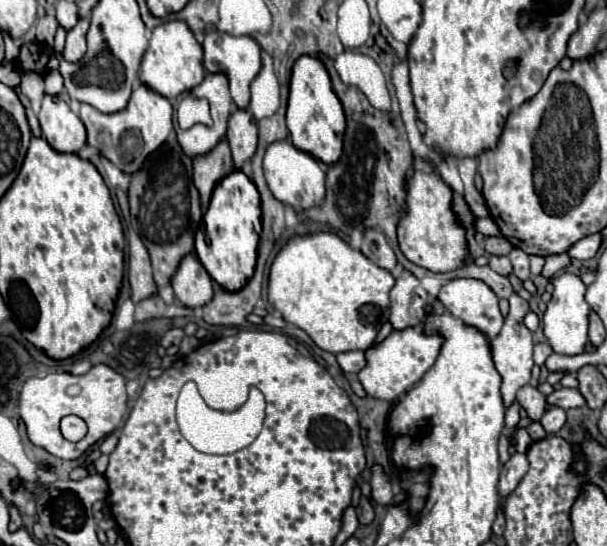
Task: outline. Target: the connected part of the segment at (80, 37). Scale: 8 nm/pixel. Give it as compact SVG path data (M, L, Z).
M78 20L74 28L66 34L66 46L62 50L62 58L66 62L80 62L86 54L86 32L88 32L88 20Z

